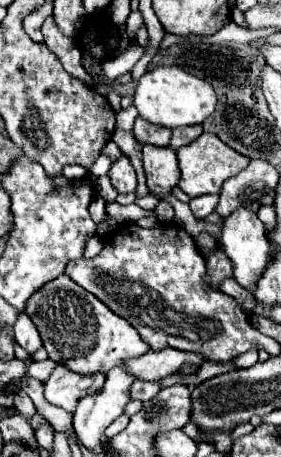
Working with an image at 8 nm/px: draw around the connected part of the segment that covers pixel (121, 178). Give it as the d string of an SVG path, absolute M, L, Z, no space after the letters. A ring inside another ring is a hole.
M120 157L108 171L108 177L112 181L112 187L118 191L118 195L136 193L136 173L126 157Z

